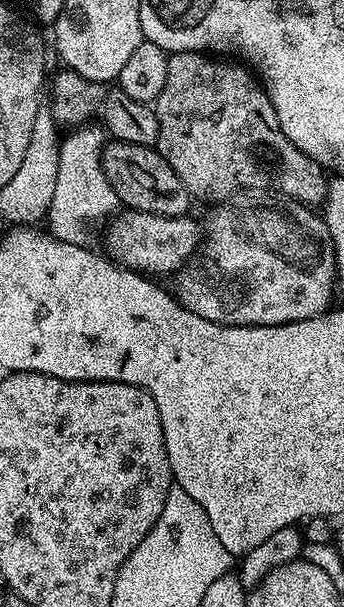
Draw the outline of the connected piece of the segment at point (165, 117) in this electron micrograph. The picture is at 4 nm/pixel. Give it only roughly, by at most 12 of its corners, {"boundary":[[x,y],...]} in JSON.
{"boundary":[[172,53],[159,154],[192,198],[308,207],[328,174],[248,66]]}

